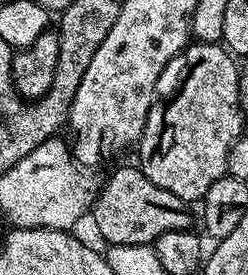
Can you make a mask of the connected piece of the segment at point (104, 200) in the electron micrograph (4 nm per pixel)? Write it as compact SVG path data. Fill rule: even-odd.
M138 165L123 166L102 183L93 207L95 230L107 246L150 246L165 232L190 230L192 207L181 196L157 188L153 180L143 175Z

